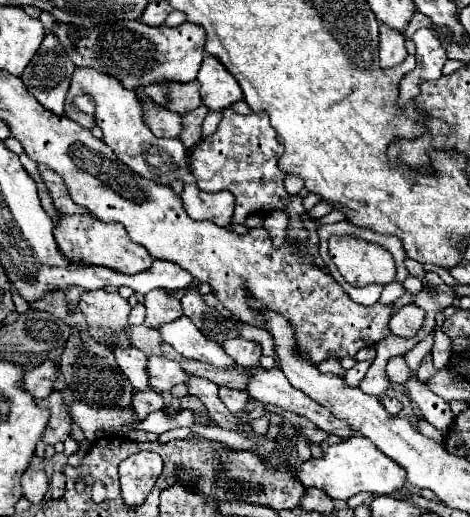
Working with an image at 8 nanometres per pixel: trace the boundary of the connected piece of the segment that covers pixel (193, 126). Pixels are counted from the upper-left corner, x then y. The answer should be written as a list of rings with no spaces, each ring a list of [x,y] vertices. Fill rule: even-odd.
[[[202,106],[202,108],[192,110],[192,112],[182,116],[182,132],[180,132],[178,138],[188,150],[202,138],[202,120],[204,120],[206,114],[208,114],[208,108]]]

